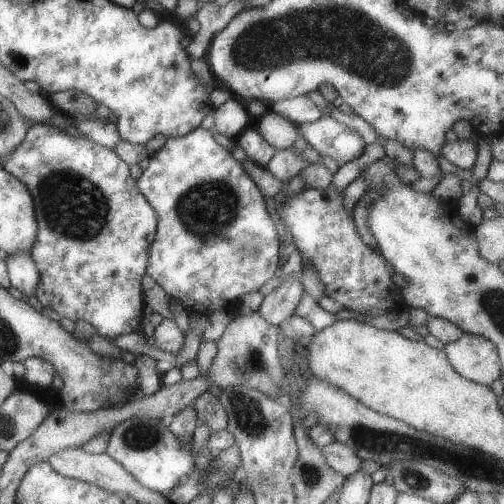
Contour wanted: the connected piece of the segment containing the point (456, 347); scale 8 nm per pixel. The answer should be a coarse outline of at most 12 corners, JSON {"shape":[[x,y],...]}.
{"shape":[[464,333],[445,344],[454,370],[490,386],[502,374],[499,350]]}

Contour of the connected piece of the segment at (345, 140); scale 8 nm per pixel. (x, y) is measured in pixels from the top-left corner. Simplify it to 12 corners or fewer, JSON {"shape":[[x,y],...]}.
{"shape":[[330,116],[298,127],[316,152],[341,166],[368,144]]}

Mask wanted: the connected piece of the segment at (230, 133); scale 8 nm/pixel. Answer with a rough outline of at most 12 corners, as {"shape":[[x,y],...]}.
{"shape":[[231,96],[215,109],[212,131],[235,140],[251,117],[244,102]]}

